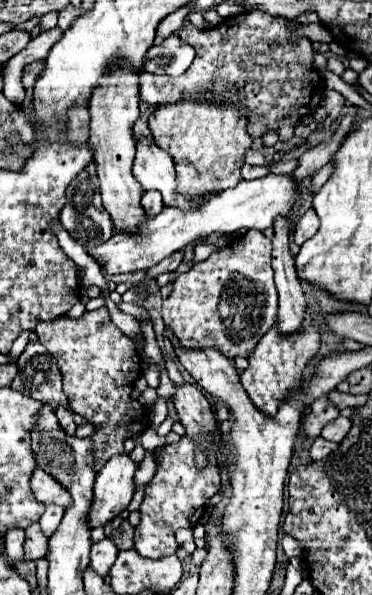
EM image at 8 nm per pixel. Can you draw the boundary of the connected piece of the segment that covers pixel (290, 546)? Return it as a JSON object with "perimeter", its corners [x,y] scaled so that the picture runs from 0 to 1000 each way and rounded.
{"perimeter":[[[763,899],[763,906],[758,906],[758,923],[763,923],[769,936],[806,936],[806,933],[812,933],[806,913],[801,913],[790,903],[780,903],[780,899]]]}

